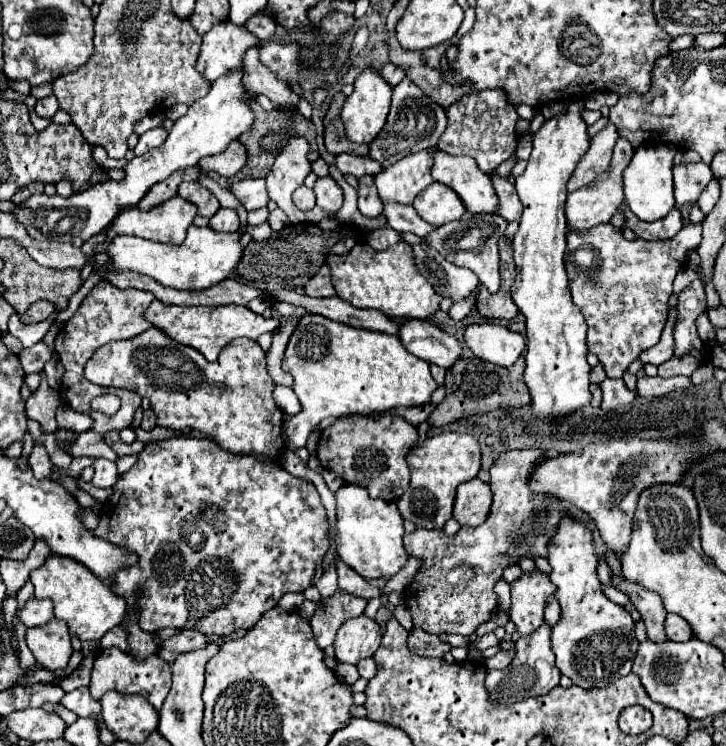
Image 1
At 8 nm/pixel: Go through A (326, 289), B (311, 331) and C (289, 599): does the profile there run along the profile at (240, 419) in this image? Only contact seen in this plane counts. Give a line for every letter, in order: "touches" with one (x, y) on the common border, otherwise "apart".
A: apart
B: touches (283, 434)
C: apart

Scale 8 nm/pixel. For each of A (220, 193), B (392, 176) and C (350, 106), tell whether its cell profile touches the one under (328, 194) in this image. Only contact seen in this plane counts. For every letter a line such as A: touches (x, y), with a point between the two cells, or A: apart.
A: apart
B: apart
C: apart

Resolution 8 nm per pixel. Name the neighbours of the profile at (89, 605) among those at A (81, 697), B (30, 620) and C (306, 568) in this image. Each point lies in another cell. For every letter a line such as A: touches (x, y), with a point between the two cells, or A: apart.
A: apart
B: touches (50, 601)
C: touches (119, 595)

